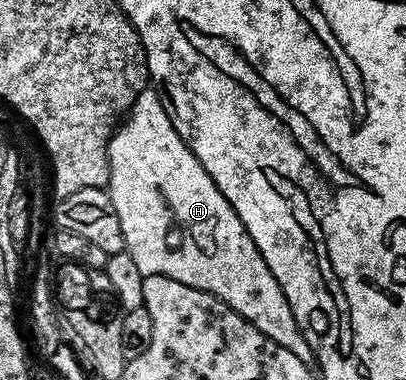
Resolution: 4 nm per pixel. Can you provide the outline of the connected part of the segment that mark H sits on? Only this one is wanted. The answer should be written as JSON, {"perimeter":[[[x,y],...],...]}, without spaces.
{"perimeter":[[[153,88],[143,89],[124,123],[119,124],[110,138],[108,192],[112,207],[116,207],[116,215],[120,219],[120,231],[124,231],[125,252],[132,255],[132,260],[136,262],[136,267],[140,267],[142,274],[168,275],[168,279],[176,279],[176,283],[188,283],[188,287],[196,287],[211,293],[213,297],[219,297],[228,303],[228,307],[232,307],[232,311],[248,319],[248,323],[255,325],[277,345],[288,347],[296,359],[313,362],[314,353],[292,315],[292,307],[288,307],[284,291],[280,291],[280,283],[276,283],[268,263],[264,263],[256,243],[252,243],[244,223],[240,223],[228,199],[224,199],[208,171],[204,171],[200,159],[196,159],[194,152],[176,131],[169,108],[164,104],[159,90]]]}

